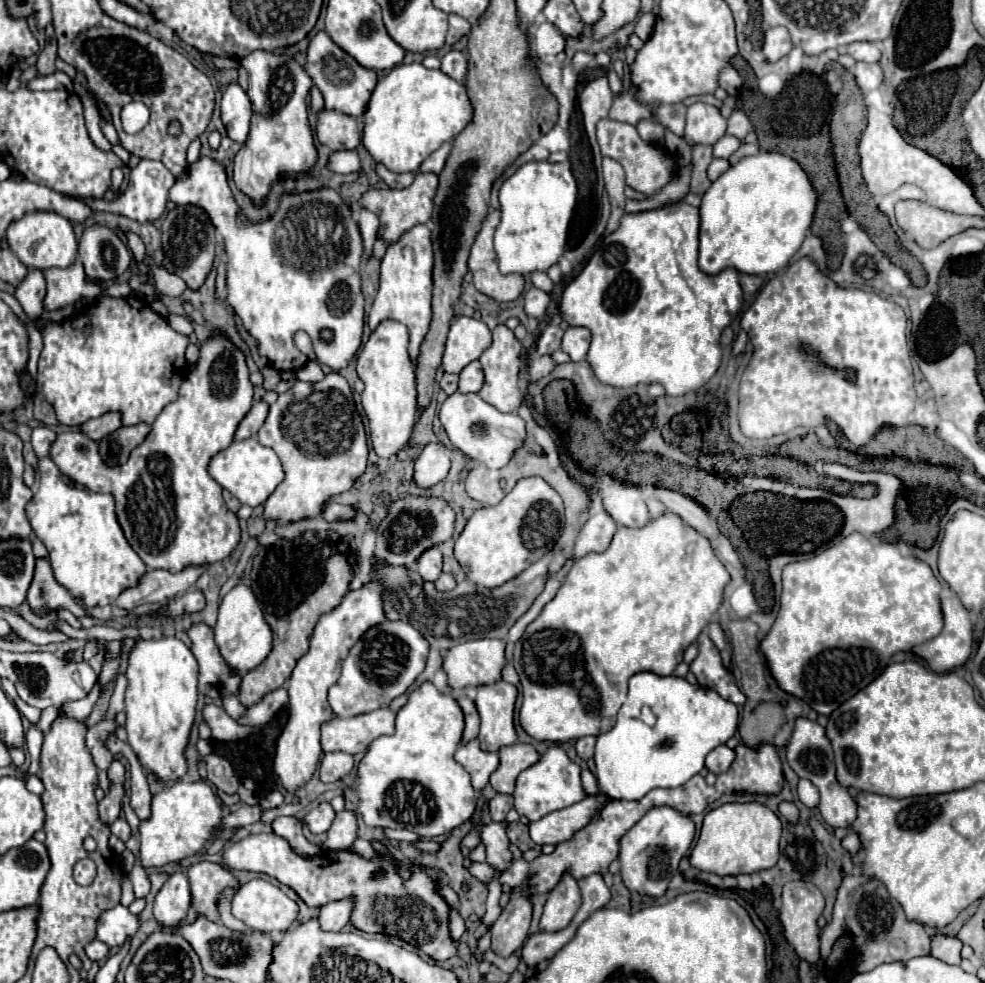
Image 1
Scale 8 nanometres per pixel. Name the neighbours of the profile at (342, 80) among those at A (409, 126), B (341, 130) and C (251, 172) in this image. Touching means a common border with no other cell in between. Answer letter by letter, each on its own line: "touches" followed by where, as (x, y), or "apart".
A: touches (369, 98)
B: touches (340, 112)
C: touches (308, 75)

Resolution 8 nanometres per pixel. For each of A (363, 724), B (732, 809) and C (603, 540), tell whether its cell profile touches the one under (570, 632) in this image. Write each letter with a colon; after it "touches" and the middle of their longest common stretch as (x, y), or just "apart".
A: apart
B: apart
C: touches (602, 550)

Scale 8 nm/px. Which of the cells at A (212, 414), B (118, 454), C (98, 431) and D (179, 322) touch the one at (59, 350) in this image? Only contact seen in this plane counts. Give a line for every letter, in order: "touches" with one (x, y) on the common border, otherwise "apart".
A: touches (172, 400)
B: touches (137, 423)
C: touches (104, 414)
D: touches (176, 330)

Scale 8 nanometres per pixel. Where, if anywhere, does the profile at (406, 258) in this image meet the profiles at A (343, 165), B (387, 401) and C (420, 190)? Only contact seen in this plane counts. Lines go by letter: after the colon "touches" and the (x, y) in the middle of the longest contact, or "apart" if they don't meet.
A: apart
B: touches (407, 330)
C: touches (408, 230)

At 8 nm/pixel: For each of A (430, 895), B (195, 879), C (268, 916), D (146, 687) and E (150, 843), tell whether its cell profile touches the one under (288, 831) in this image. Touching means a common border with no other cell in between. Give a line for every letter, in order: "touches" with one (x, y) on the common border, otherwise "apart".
A: touches (290, 846)
B: apart
C: apart
D: apart
E: apart

